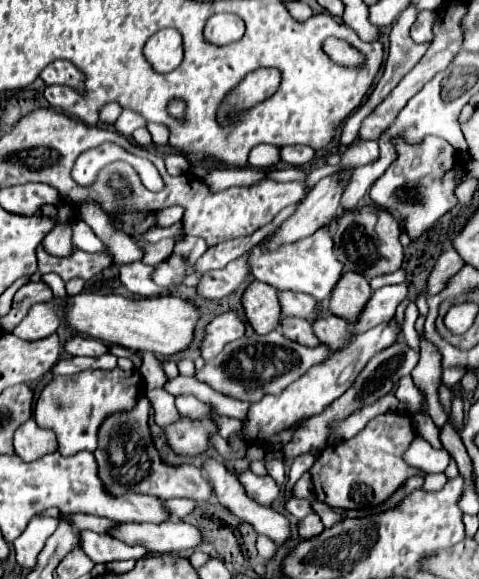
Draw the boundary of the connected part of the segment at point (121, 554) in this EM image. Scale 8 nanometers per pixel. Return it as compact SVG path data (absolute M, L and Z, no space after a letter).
M82 530L78 532L80 538L80 548L94 560L94 562L112 562L112 560L122 560L122 558L140 558L146 554L146 548L136 548L128 546L120 540L108 538L106 534L96 534L92 530Z

